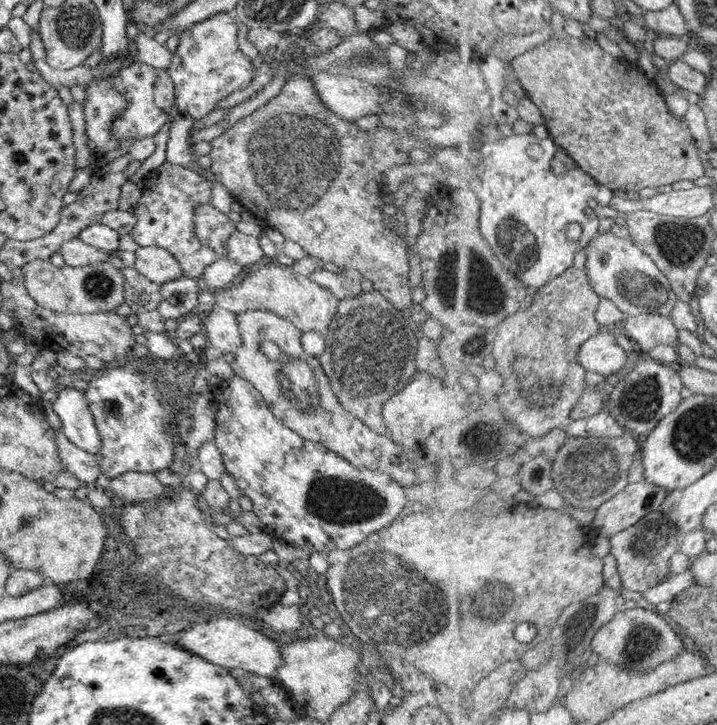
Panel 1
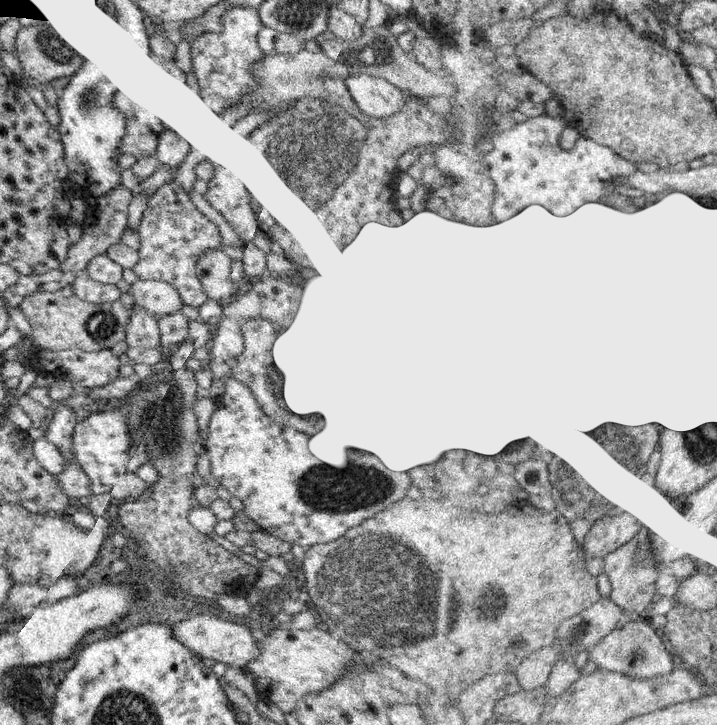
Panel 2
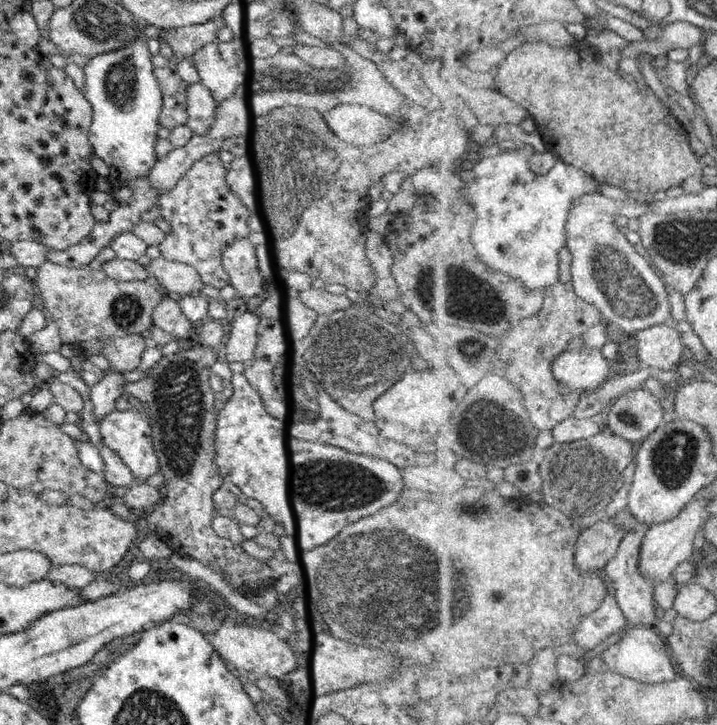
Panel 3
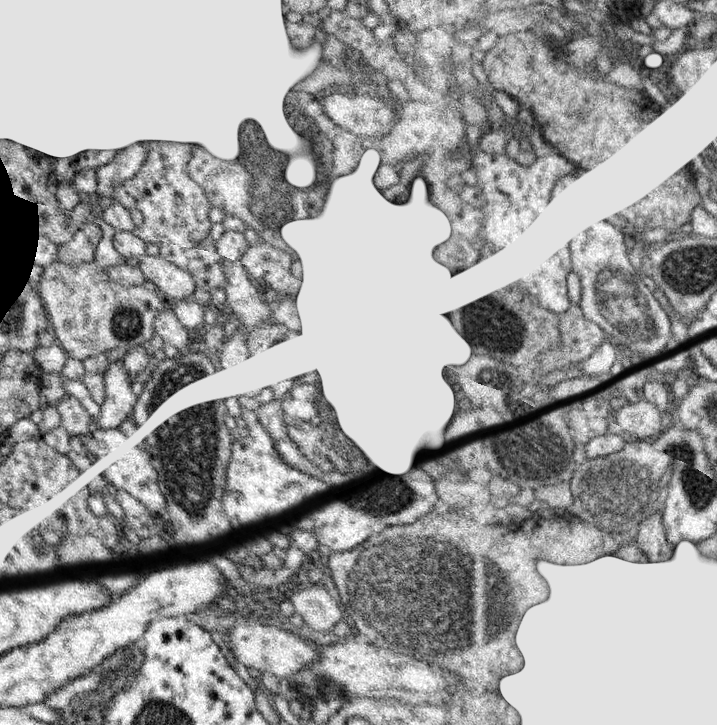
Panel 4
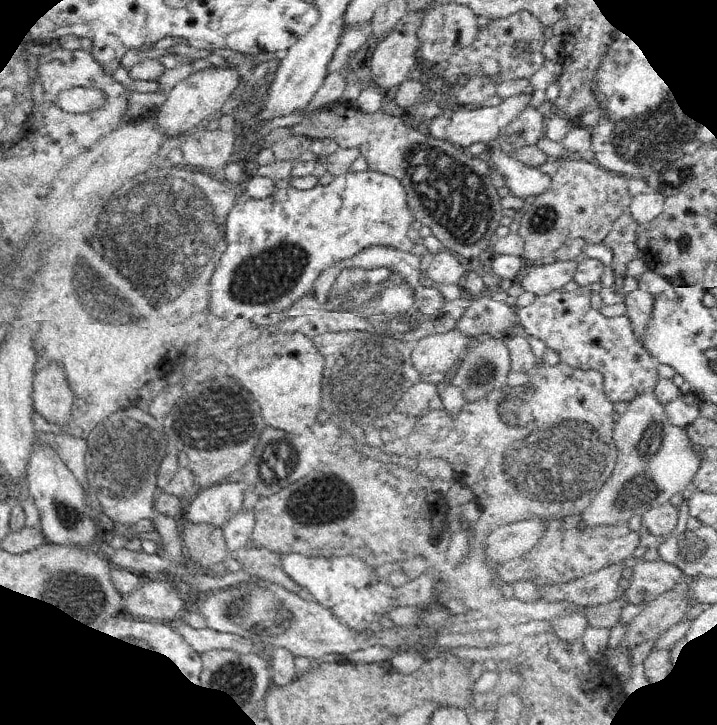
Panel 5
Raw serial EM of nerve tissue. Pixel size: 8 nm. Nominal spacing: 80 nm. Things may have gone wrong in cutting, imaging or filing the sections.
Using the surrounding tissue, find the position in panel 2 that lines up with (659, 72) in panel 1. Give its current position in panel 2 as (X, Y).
(682, 32)

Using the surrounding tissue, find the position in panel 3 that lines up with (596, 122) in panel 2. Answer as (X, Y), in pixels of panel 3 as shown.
(571, 145)

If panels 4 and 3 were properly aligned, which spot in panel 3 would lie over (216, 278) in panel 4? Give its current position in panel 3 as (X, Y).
(222, 277)

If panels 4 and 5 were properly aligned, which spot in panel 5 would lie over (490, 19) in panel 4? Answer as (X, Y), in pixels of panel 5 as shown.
(501, 698)

